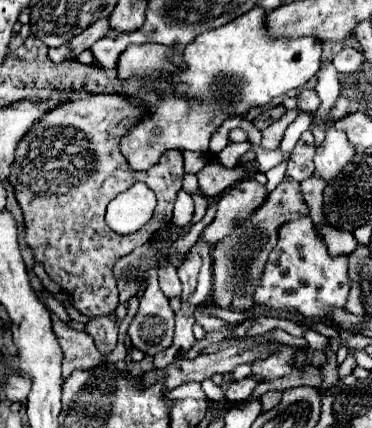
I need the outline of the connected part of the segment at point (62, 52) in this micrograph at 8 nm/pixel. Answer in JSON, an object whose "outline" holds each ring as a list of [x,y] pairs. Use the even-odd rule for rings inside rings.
{"outline":[[[64,44],[64,46],[58,46],[58,48],[50,48],[48,56],[50,56],[52,62],[64,62],[64,60],[70,58],[70,46]]]}

